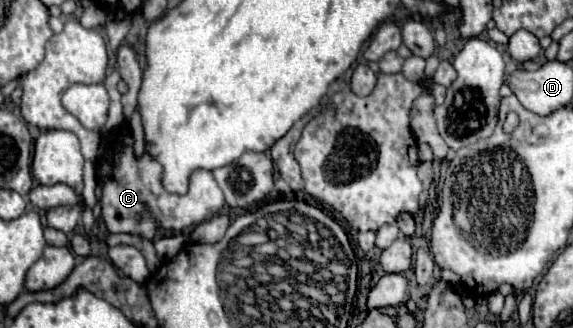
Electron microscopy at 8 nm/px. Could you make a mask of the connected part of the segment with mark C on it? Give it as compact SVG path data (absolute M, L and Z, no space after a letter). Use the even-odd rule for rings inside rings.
M120 126L102 136L102 154L96 162L96 182L102 188L100 206L102 220L108 232L118 234L136 234L146 240L152 240L158 234L158 228L180 232L192 224L200 224L224 206L222 190L214 180L210 170L194 170L190 174L190 186L186 194L170 194L162 186L162 166L148 152L142 156L134 154L134 138L128 126ZM116 138L120 138L116 142Z

